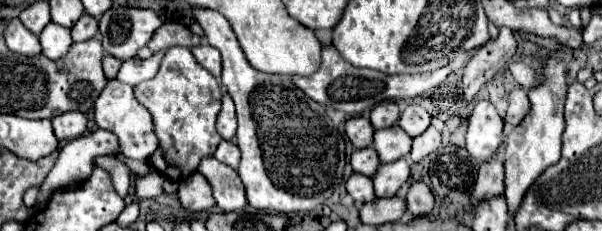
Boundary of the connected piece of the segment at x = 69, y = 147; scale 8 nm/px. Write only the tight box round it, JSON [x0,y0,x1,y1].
[38,130,120,202]

